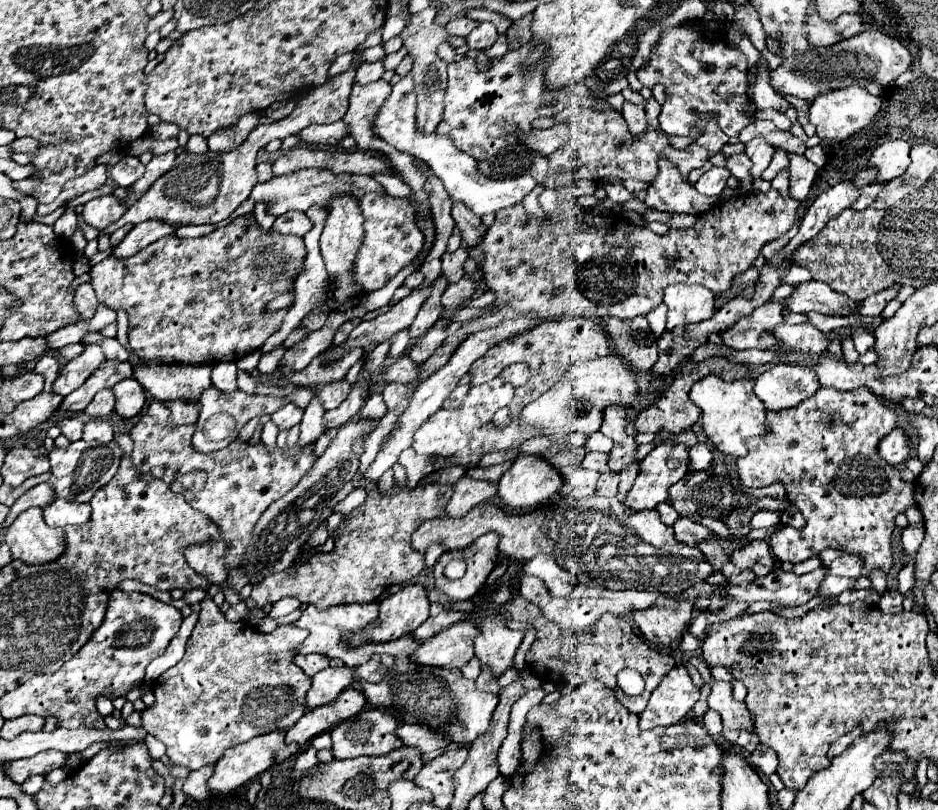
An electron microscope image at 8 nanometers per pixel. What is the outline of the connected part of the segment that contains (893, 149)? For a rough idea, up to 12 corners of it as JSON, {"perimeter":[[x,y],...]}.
{"perimeter":[[902,139],[876,147],[870,167],[876,181],[900,177],[910,165],[910,145]]}

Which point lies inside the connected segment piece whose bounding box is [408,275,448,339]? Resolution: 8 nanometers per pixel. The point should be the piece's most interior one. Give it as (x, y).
(430, 311)

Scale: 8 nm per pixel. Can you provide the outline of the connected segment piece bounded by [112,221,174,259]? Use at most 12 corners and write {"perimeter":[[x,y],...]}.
{"perimeter":[[160,221],[136,225],[120,245],[116,259],[128,259],[152,241],[174,233]]}

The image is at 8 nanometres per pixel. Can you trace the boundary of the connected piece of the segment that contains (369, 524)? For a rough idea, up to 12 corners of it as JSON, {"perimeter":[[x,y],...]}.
{"perimeter":[[452,485],[368,495],[334,551],[252,586],[257,608],[370,603],[424,569],[410,535]]}

